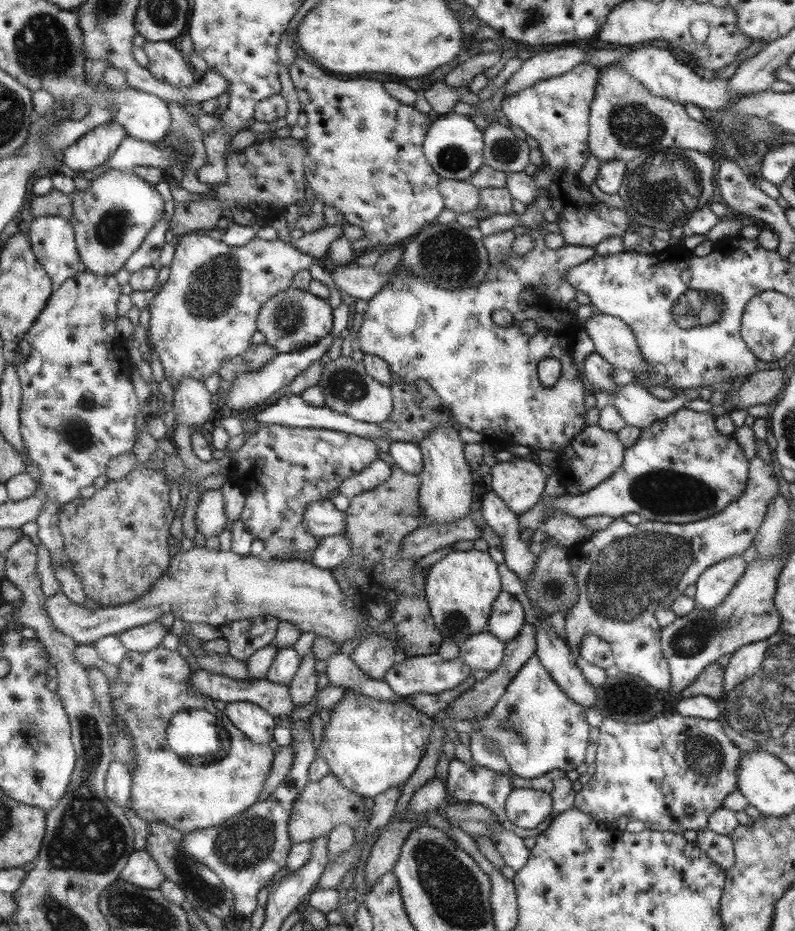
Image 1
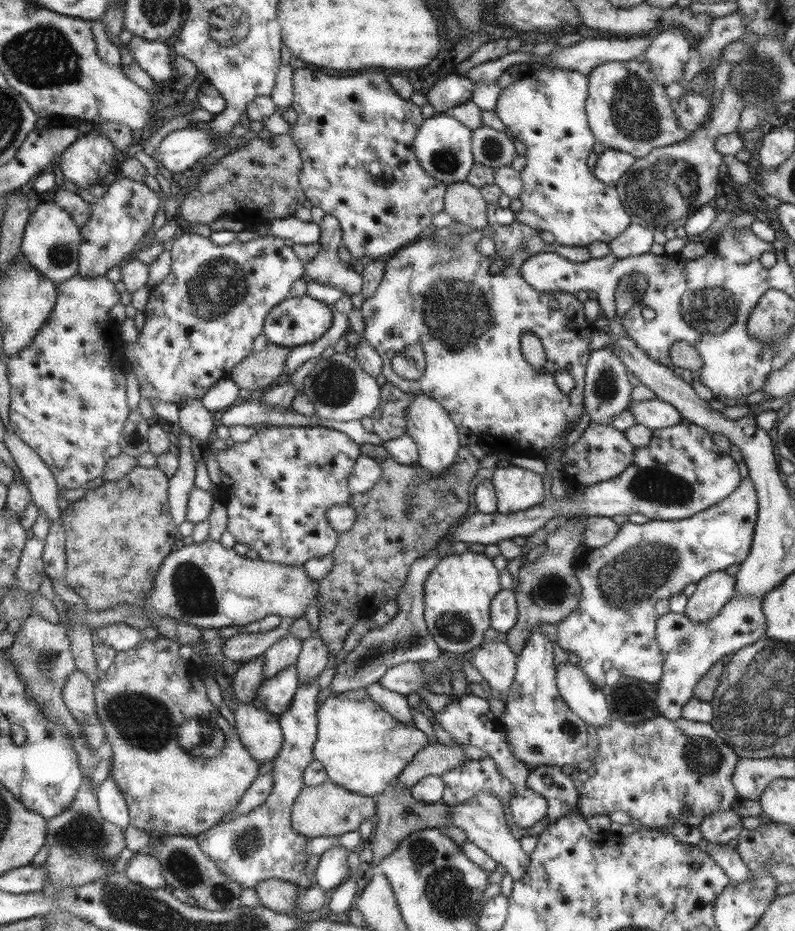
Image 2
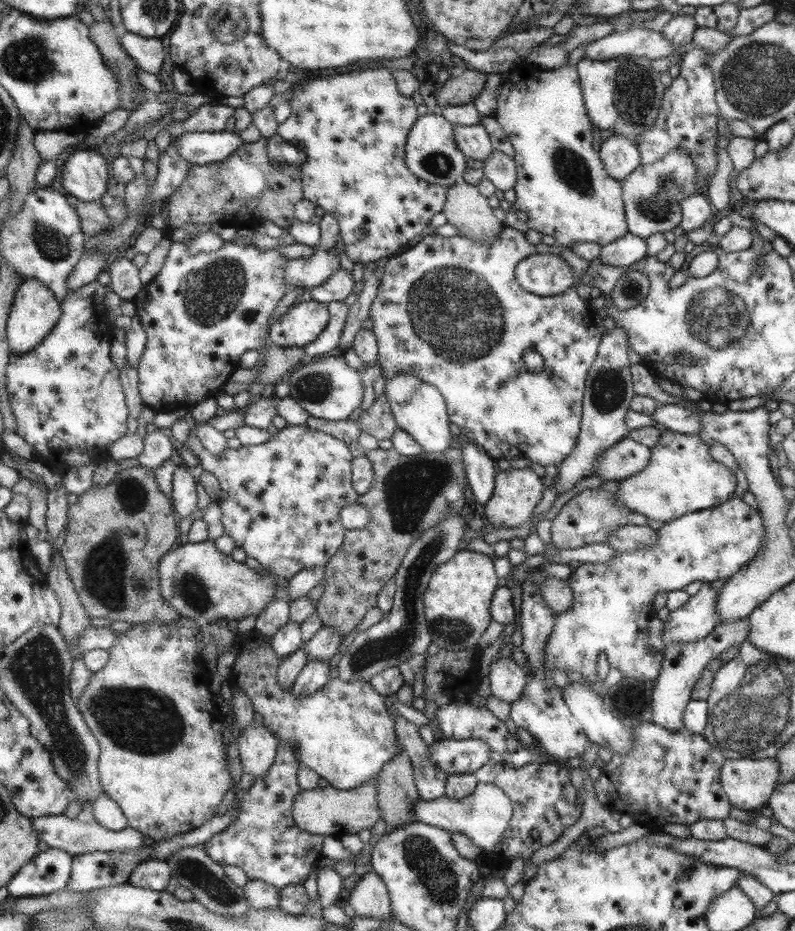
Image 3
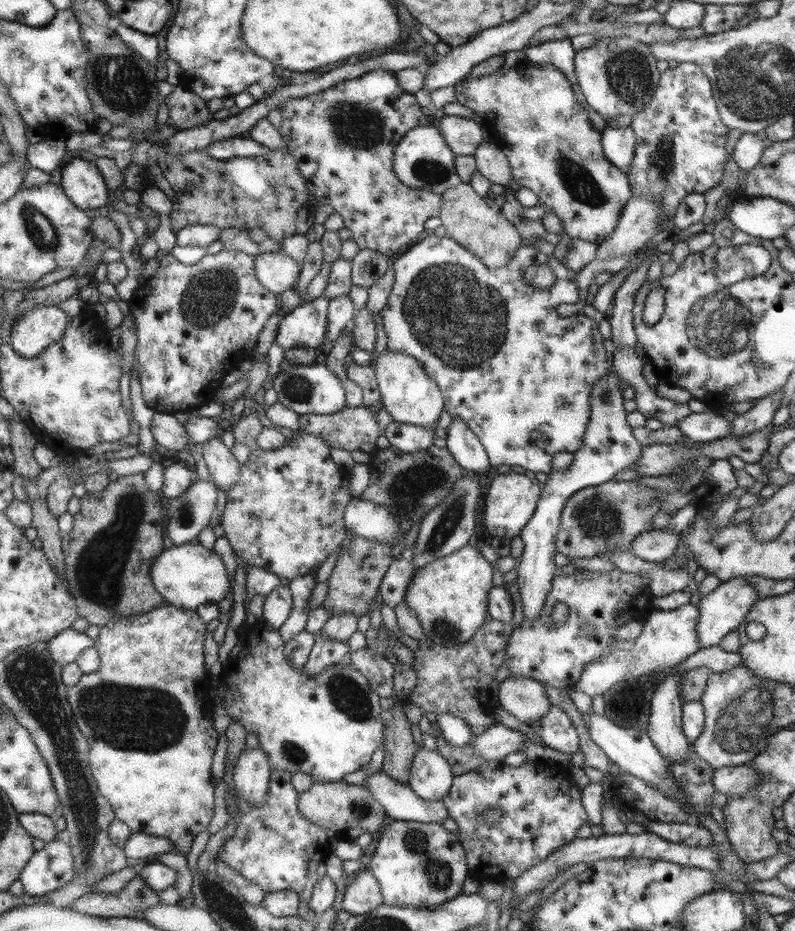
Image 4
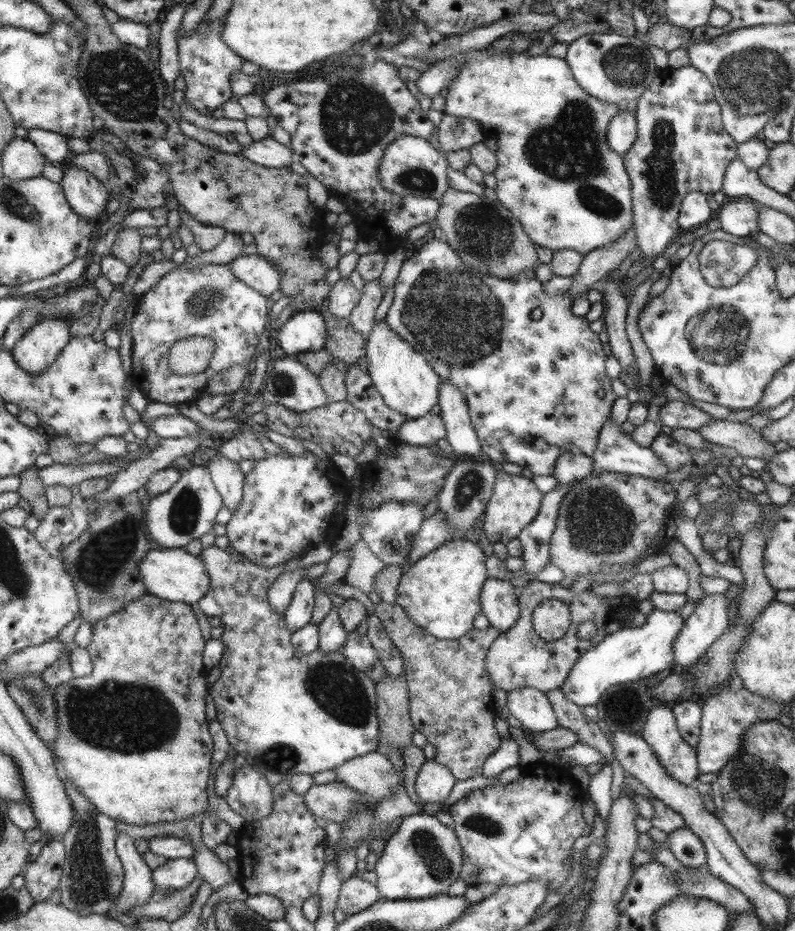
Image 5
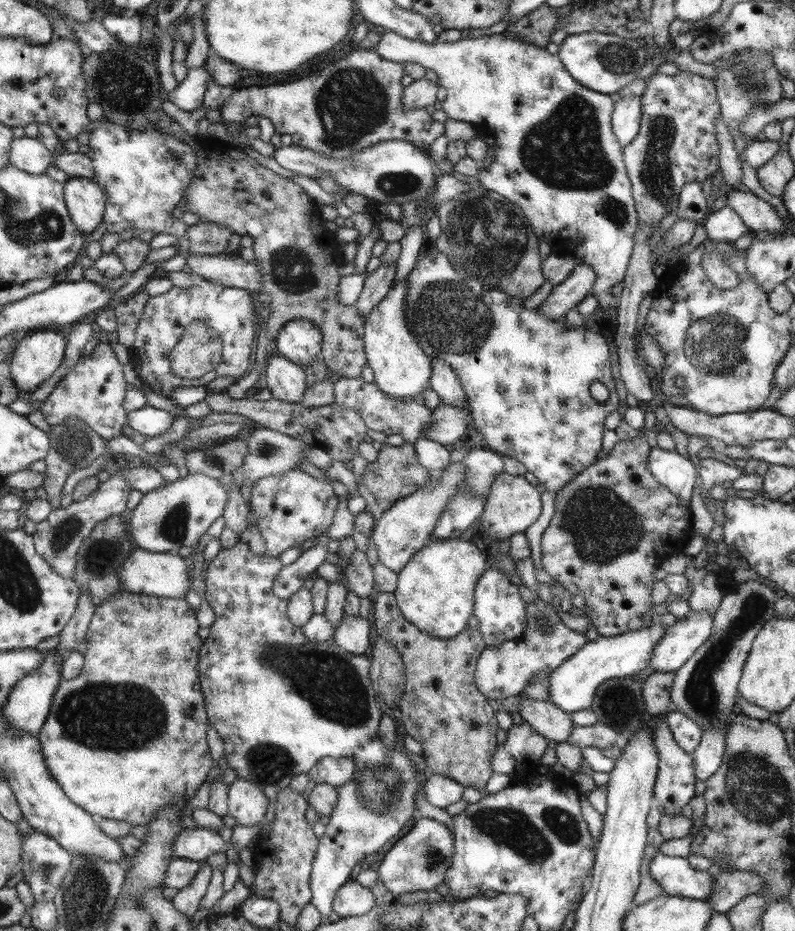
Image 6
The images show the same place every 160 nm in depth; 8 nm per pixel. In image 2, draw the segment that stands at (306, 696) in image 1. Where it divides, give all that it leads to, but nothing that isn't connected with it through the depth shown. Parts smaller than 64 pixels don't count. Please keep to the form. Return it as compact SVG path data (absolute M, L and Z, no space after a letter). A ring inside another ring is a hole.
M312 636L301 641L301 649L294 668L297 670L299 683L315 681L325 669L329 652L325 648L324 640Z

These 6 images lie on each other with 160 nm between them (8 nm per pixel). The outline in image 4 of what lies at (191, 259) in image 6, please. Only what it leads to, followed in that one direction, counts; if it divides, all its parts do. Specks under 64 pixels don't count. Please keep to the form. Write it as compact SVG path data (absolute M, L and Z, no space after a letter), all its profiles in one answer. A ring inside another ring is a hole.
M279 251L257 254L254 260L254 275L271 293L280 295L297 280L299 270L295 261Z

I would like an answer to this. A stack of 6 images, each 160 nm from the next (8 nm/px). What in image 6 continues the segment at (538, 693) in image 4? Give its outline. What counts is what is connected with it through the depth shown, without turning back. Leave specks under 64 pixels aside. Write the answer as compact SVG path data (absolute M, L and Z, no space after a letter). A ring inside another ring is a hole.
M519 695L521 702L519 703L517 712L522 721L531 728L533 732L537 732L539 736L545 738L547 741L553 741L556 743L566 742L571 735L571 729L574 728L568 713L563 712L560 708L557 708L553 703L549 701L537 701L531 700L526 696Z

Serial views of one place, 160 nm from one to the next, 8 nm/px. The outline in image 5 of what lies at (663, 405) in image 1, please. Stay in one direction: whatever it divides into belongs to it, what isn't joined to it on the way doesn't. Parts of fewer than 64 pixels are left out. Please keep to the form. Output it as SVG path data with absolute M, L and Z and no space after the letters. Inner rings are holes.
M725 419L712 420L709 424L698 428L695 432L700 434L707 443L728 446L738 456L744 458L763 458L765 462L776 453L773 444L764 441L764 438L749 425Z

